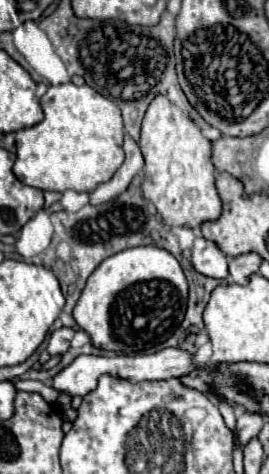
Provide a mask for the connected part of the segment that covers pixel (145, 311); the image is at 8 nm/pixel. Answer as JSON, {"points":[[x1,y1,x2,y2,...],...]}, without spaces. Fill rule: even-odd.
{"points":[[137,246,105,258,93,270,73,308,73,318,79,324,79,328,89,334,91,344,95,348,137,354,165,342,179,328,179,322,183,322,185,308,187,308,187,280,175,256,157,246]]}

